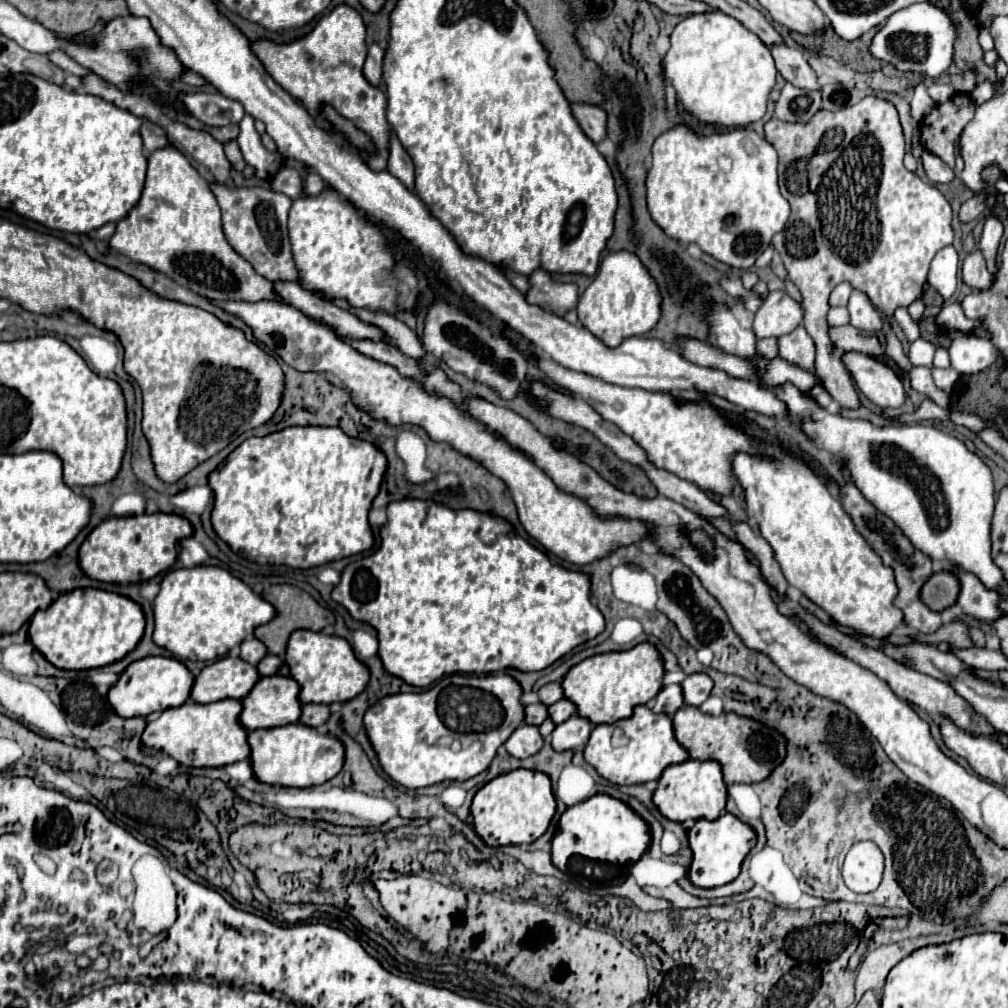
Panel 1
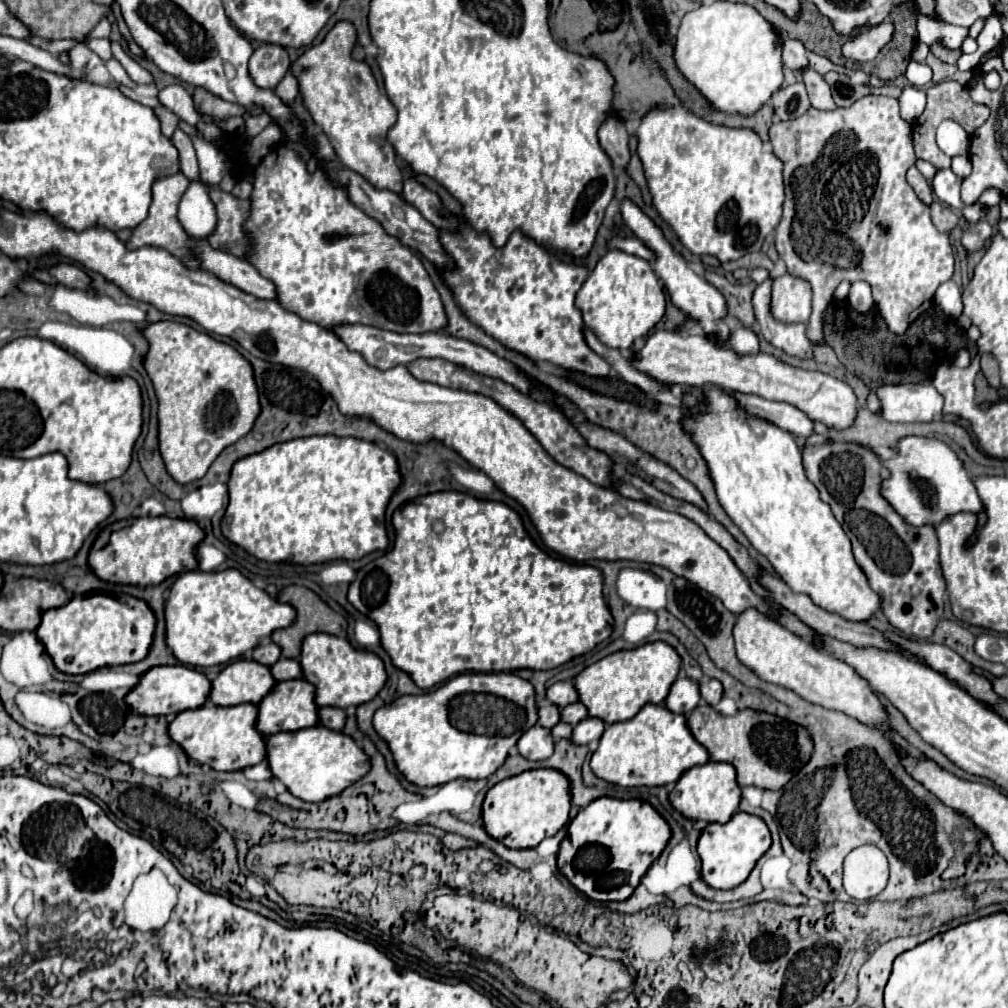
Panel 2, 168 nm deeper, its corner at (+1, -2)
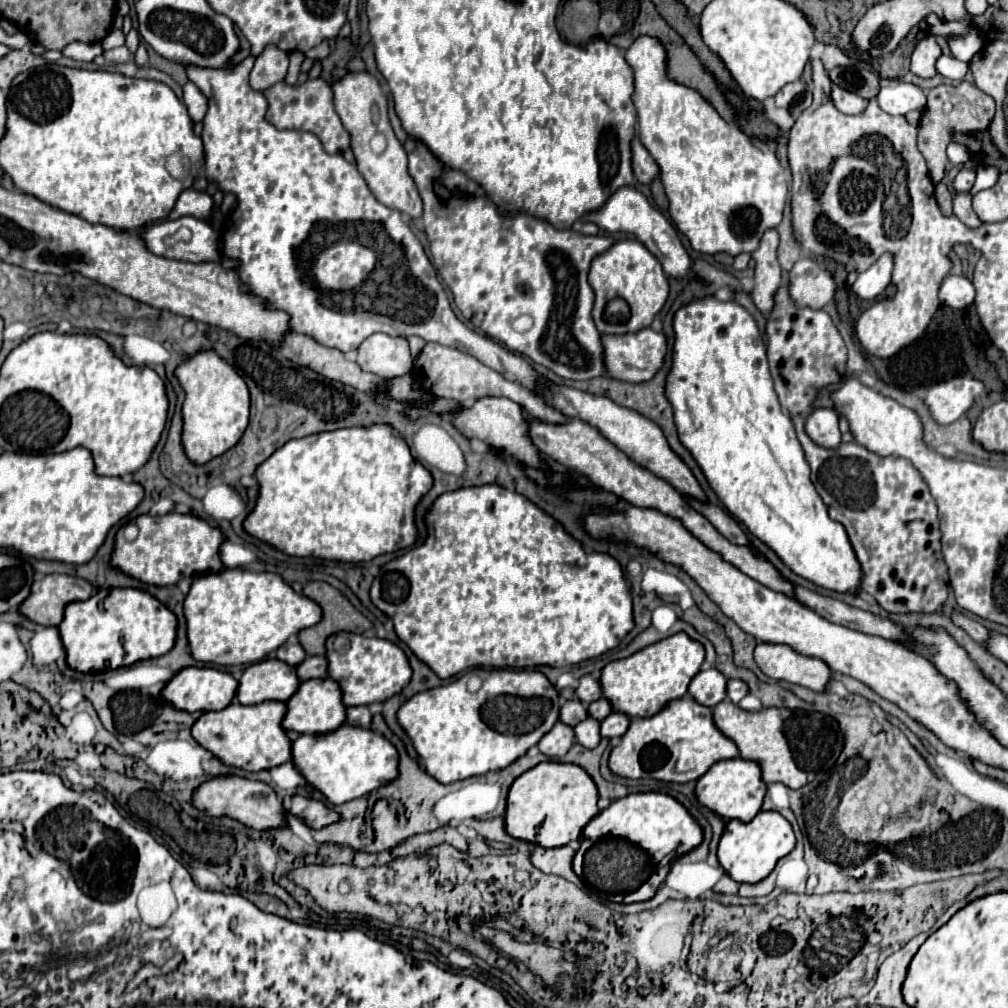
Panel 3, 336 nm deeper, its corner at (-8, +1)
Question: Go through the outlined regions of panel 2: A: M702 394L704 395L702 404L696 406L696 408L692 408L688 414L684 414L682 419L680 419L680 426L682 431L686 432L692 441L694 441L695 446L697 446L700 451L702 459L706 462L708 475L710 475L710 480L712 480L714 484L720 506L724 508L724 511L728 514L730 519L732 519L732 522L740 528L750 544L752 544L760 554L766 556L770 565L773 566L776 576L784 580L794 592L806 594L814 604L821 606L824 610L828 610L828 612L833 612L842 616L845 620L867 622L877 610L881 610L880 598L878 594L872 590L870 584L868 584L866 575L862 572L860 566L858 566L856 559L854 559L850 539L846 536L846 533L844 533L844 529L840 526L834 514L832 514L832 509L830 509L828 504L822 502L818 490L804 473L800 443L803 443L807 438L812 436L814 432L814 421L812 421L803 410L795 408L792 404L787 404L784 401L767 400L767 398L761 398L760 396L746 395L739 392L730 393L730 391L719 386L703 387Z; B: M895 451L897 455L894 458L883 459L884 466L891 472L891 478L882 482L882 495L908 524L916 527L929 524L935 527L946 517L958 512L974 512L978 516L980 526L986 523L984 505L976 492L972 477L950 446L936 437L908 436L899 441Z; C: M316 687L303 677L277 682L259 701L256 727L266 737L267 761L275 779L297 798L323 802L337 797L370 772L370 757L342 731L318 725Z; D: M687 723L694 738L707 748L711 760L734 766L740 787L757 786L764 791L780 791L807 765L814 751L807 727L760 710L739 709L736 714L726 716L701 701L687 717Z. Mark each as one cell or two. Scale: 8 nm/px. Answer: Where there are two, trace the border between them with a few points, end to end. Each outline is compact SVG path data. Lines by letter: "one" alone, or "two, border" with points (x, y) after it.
A: two, border (730, 393), (750, 413), (775, 423), (800, 442)
B: one
C: two, border (317, 725), (294, 731), (277, 731), (266, 738)
D: one

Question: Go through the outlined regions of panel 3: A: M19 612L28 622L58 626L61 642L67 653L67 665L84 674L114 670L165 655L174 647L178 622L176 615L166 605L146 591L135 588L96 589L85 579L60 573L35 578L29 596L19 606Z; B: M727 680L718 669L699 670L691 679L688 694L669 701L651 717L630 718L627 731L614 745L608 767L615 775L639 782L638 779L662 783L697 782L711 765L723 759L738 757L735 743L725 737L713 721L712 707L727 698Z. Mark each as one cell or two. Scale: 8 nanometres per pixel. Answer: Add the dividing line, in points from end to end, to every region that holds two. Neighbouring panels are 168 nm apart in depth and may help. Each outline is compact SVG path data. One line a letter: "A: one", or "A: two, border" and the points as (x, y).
A: two, border (96, 589), (87, 598), (70, 602), (63, 609), (62, 618), (58, 626)
B: two, border (688, 693), (696, 702), (711, 708)

